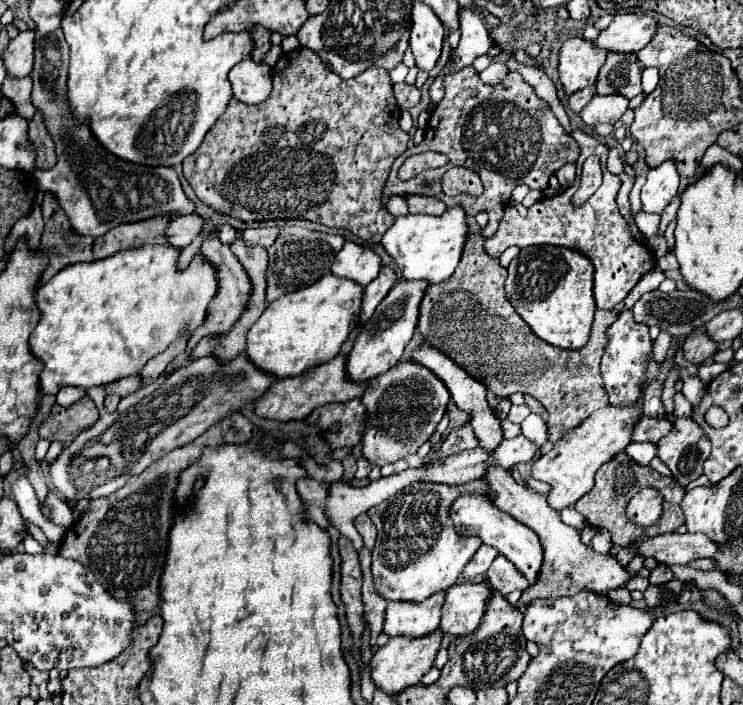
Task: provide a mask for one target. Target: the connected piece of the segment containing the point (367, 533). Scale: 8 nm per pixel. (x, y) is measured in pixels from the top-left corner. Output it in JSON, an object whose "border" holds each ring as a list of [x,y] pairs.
{"border":[[[364,512],[364,514],[356,516],[356,518],[354,518],[354,526],[356,526],[356,530],[360,532],[360,536],[362,536],[362,540],[364,540],[364,546],[366,546],[368,550],[372,550],[372,548],[374,548],[374,542],[376,542],[376,528],[374,528],[372,520],[368,518],[368,514]]]}

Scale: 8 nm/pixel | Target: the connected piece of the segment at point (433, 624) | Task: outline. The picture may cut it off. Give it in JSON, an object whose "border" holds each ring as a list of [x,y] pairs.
{"border":[[[438,592],[438,596],[430,596],[430,600],[422,604],[388,604],[384,632],[392,638],[420,638],[432,634],[438,630],[442,596],[444,592]]]}

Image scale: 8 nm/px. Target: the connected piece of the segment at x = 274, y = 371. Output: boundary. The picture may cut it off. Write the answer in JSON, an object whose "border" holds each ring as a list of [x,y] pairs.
{"border":[[[326,274],[318,284],[280,296],[262,312],[246,334],[246,356],[262,372],[280,378],[300,376],[308,368],[332,360],[356,328],[362,306],[362,286]]]}

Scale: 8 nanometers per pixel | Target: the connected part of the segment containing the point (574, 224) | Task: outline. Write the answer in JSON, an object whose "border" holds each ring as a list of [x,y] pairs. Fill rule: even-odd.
{"border":[[[574,130],[572,138],[582,148],[580,158],[576,160],[576,182],[570,188],[562,190],[560,194],[556,194],[552,198],[538,200],[534,206],[528,208],[526,216],[522,216],[514,206],[508,206],[496,236],[486,240],[484,248],[492,258],[500,258],[500,254],[508,246],[526,248],[526,246],[534,246],[534,244],[552,244],[552,246],[572,248],[572,250],[588,256],[592,266],[594,266],[594,300],[596,300],[596,306],[600,310],[612,310],[618,302],[622,302],[628,296],[628,292],[636,286],[636,282],[648,270],[654,268],[656,262],[654,262],[652,252],[646,246],[640,246],[640,242],[632,238],[632,234],[628,232],[628,224],[624,222],[622,214],[618,212],[616,194],[618,194],[618,188],[620,188],[620,178],[616,174],[608,172],[608,168],[606,168],[608,148],[604,144],[600,144],[594,136],[584,134],[582,130]],[[590,154],[600,156],[604,180],[602,180],[602,186],[590,196],[590,200],[582,208],[574,208],[570,198],[580,184],[580,170],[582,170],[584,160]]]}

